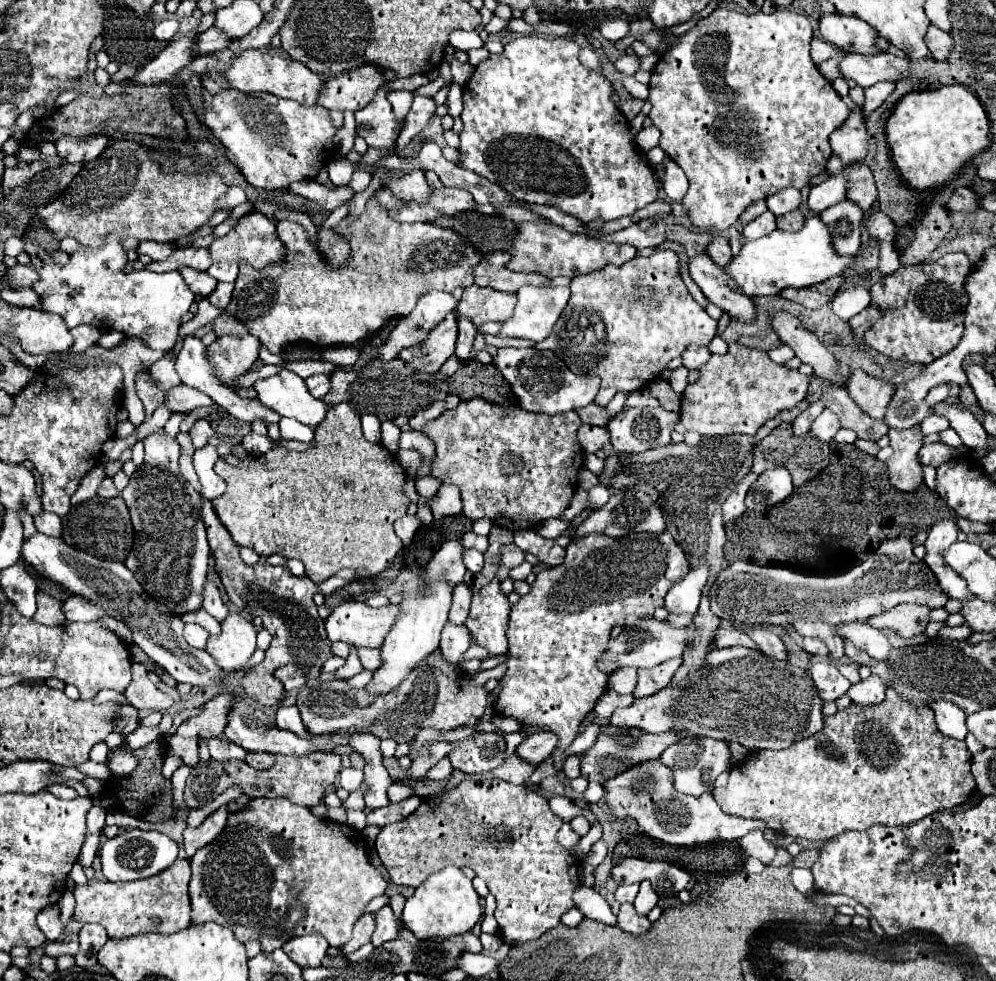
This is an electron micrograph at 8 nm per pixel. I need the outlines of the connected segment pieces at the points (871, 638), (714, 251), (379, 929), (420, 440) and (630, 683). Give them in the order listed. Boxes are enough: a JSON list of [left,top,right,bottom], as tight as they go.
[[837,623,893,661],[707,235,733,267],[373,905,399,947],[399,431,435,479],[609,667,637,695]]

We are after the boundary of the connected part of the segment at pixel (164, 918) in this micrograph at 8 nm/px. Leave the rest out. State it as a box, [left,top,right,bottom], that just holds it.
[73,859,191,939]

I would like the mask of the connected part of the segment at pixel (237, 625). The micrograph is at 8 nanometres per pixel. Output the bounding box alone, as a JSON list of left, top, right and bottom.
[205,613,257,673]

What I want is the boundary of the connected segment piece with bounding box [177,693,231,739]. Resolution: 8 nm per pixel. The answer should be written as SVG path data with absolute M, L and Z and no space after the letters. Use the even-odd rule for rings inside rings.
M221 693L217 697L213 697L211 701L205 703L203 713L199 713L197 717L191 717L183 727L179 727L177 735L183 739L197 737L199 733L211 733L211 735L223 735L223 729L227 725L227 711L231 705L231 695L229 693Z

